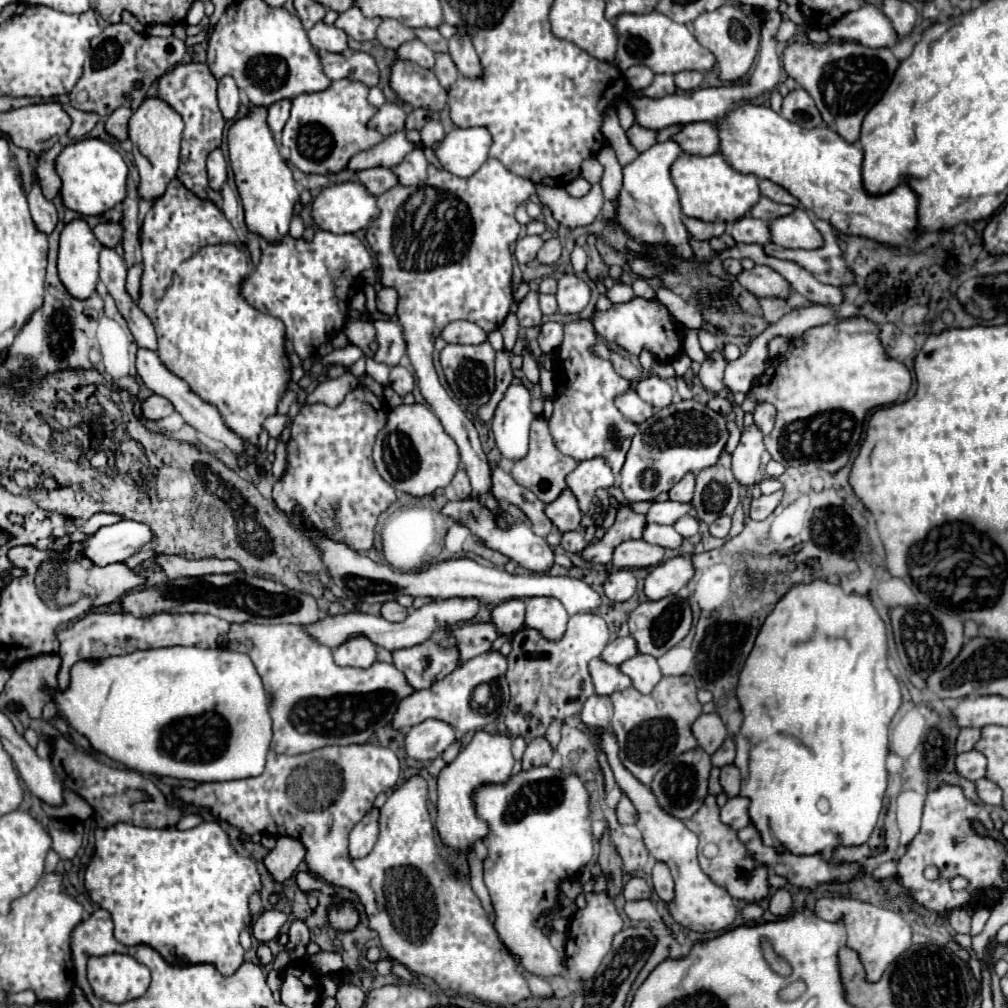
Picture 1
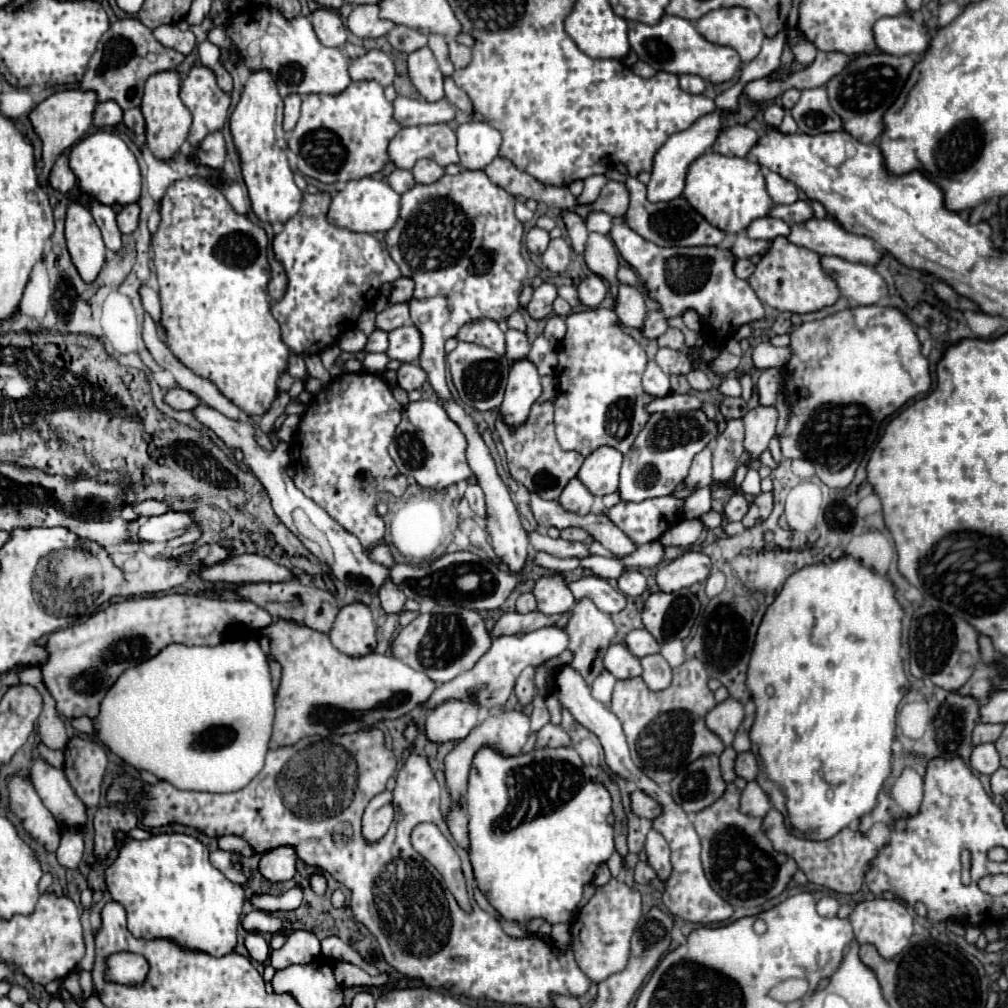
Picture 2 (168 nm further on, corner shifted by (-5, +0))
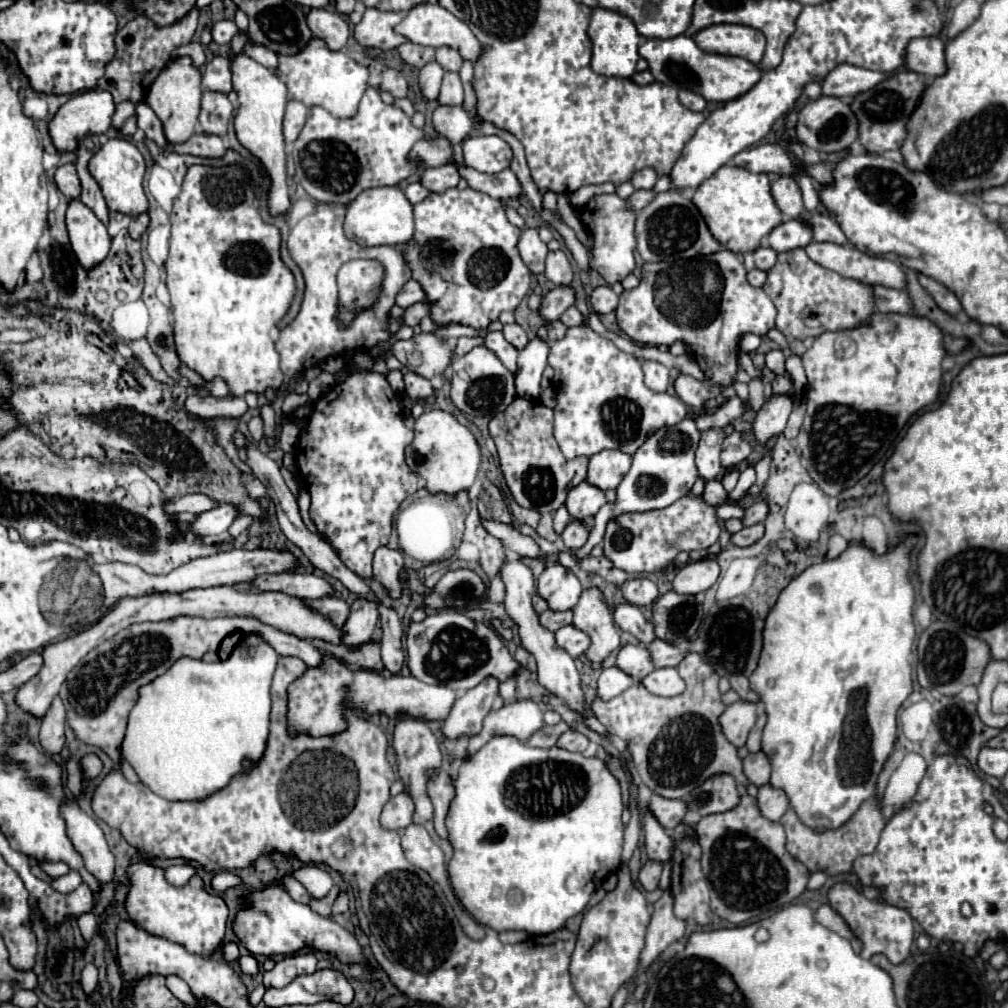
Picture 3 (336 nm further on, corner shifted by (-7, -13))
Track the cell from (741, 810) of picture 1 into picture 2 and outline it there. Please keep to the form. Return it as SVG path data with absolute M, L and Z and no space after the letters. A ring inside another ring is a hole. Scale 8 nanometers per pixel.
M755 781L747 783L747 787L741 793L739 803L741 803L739 805L741 813L745 813L749 817L763 817L771 809L771 803L769 803L767 795L761 791L761 787Z

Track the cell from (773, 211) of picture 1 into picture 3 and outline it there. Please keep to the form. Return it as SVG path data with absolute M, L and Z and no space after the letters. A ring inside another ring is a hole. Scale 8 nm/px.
M816 213L813 216L801 216L807 224L813 226L813 238L817 242L835 242L835 244L849 244L847 238L843 238L843 230L837 224L837 220L829 213Z

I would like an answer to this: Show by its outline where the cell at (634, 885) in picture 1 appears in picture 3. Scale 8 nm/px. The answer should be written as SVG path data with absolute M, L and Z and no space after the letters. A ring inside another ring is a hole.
M647 860L639 872L639 882L643 884L645 890L655 890L659 886L659 876L661 876L661 862L655 860Z

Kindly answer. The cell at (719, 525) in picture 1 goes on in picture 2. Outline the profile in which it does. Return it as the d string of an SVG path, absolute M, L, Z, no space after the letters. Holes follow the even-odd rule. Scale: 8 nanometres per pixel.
M735 493L735 495L725 503L725 513L723 513L723 515L725 515L727 521L741 521L741 519L745 517L747 509L749 509L747 499L745 499L741 493Z

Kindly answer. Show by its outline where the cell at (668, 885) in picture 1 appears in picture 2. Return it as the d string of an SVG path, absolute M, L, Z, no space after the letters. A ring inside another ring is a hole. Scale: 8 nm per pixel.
M649 831L647 835L647 843L645 843L645 853L647 853L647 859L649 859L649 865L655 869L657 873L657 879L661 881L667 881L669 879L669 873L673 871L671 867L671 859L669 859L669 845L667 841L657 833L657 831Z

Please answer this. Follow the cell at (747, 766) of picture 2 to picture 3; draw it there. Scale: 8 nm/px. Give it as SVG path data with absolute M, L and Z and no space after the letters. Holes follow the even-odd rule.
M763 752L749 754L743 760L743 770L745 770L745 776L749 778L749 782L755 784L755 786L763 786L763 784L769 782L771 764L769 764L769 758Z

